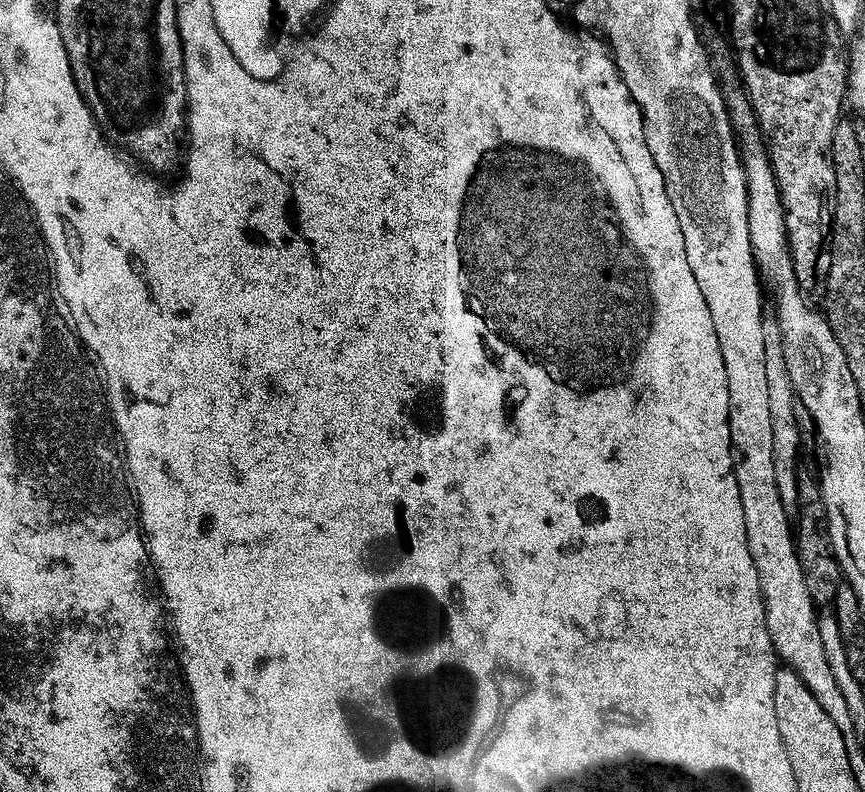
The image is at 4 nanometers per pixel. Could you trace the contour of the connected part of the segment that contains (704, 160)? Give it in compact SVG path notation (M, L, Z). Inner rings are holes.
M685 42L684 45L672 48L672 52L668 52L668 48L652 48L652 52L644 52L644 48L620 48L614 43L614 54L617 55L617 61L623 71L624 77L628 82L629 89L633 93L633 97L637 99L642 110L642 118L644 119L644 129L646 130L646 142L650 145L650 158L654 162L654 170L658 174L658 182L662 190L662 198L666 202L666 210L670 214L670 218L676 221L676 233L680 239L680 253L686 262L686 266L690 270L690 274L694 274L694 278L698 282L698 286L702 286L702 290L710 298L712 309L716 315L716 325L718 326L718 338L722 342L722 350L724 351L724 362L728 365L728 381L730 382L730 414L732 415L732 441L730 442L730 450L734 458L734 470L738 474L738 486L742 490L742 506L746 510L746 526L748 527L748 537L750 538L750 550L754 554L754 566L758 570L758 578L760 579L760 589L762 590L762 602L766 610L766 626L770 630L770 646L774 646L774 658L778 658L780 668L791 673L799 681L799 685L803 685L804 689L814 698L814 702L818 702L819 708L824 711L832 721L834 726L838 726L838 730L846 733L846 706L842 702L842 697L838 694L838 686L834 682L834 678L830 674L830 665L826 659L826 635L825 629L820 629L820 620L818 609L811 598L810 593L806 590L806 581L803 578L803 572L799 568L799 562L794 551L793 537L786 530L786 513L782 507L782 497L778 494L778 478L774 478L773 467L773 429L770 426L769 415L769 398L766 395L766 355L765 355L765 340L762 335L763 315L760 303L754 292L754 282L750 274L750 254L752 253L752 217L744 211L744 181L741 180L740 168L736 165L736 155L733 152L731 142L730 125L727 124L727 116L723 111L719 96L716 94L716 88L713 88L712 80L709 79L708 72L705 71L705 65L702 63L701 55L698 54L697 48L691 42Z

